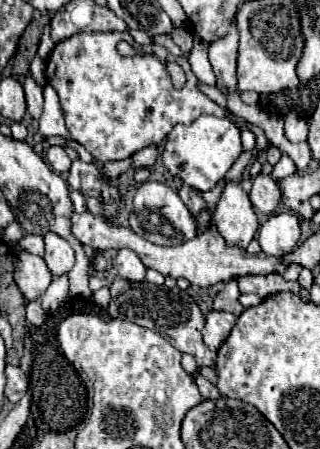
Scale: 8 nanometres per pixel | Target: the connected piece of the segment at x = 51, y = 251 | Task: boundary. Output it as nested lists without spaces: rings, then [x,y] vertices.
[[[45,233],[43,239],[45,239],[43,259],[45,259],[49,271],[53,275],[65,275],[75,263],[75,253],[73,253],[71,245],[63,237],[57,237],[57,233]]]

